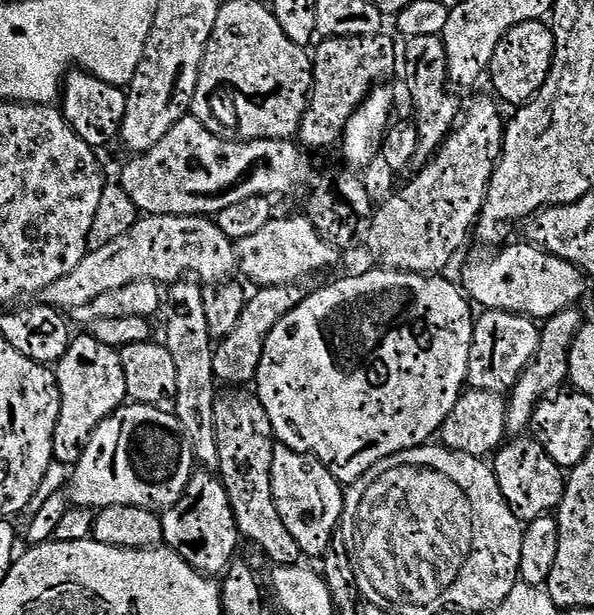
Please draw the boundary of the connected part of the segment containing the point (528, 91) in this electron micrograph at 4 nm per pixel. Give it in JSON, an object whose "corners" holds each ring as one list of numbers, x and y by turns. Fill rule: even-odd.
{"corners":[[523,22,509,30,500,40,487,70,489,77,491,75,496,98,510,107,522,106,531,100,551,70,553,53,554,36,546,22]]}

